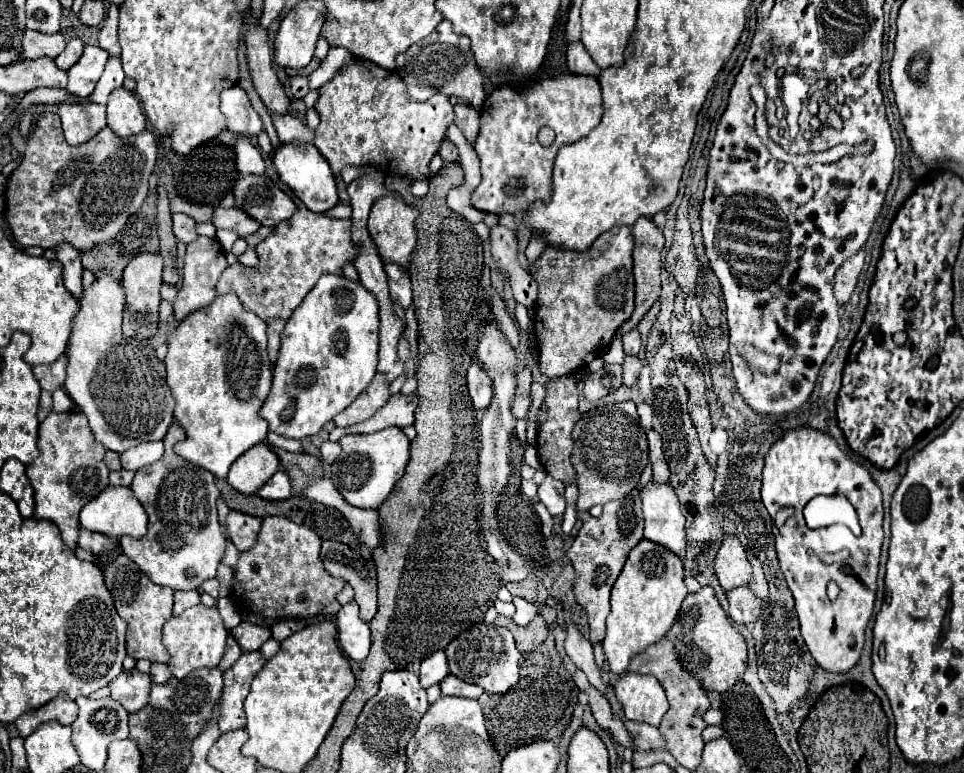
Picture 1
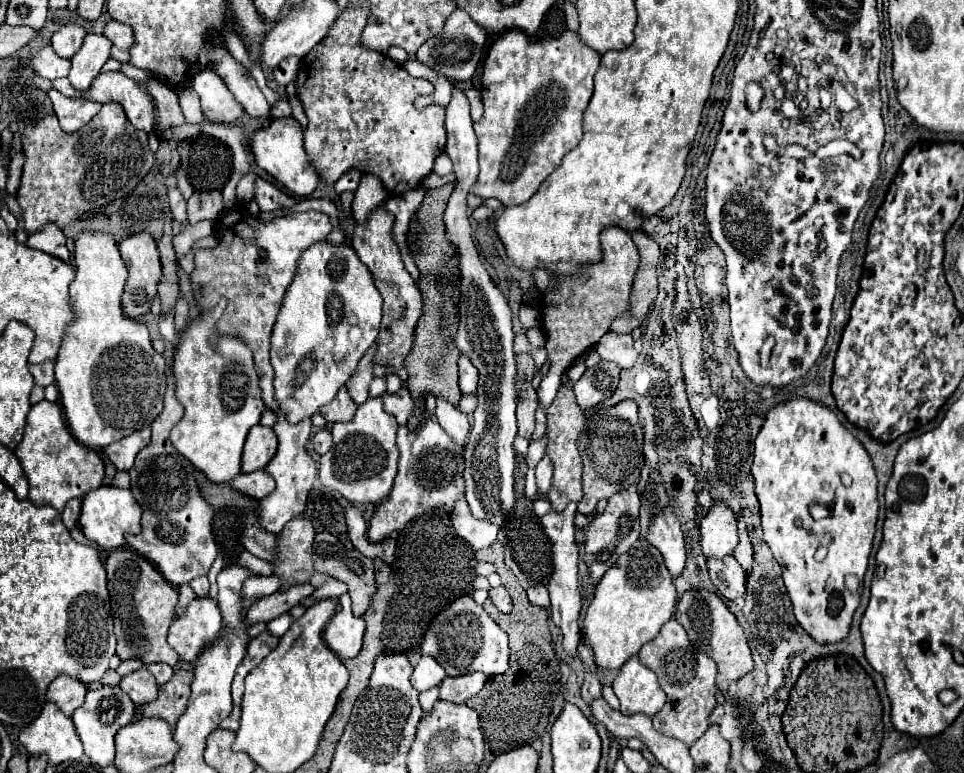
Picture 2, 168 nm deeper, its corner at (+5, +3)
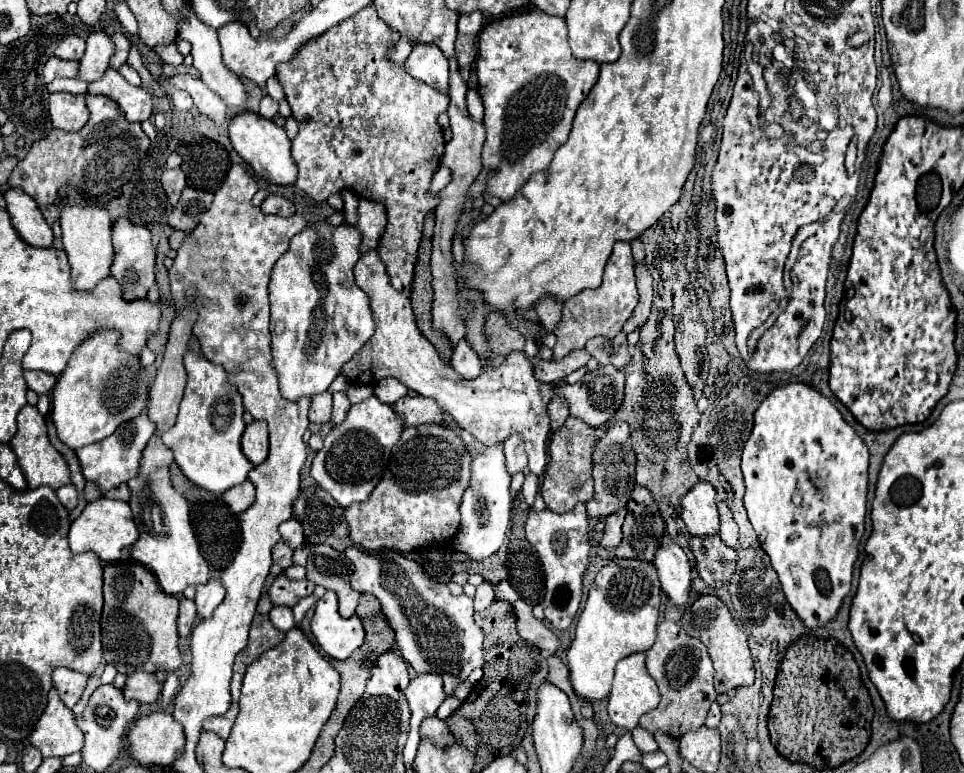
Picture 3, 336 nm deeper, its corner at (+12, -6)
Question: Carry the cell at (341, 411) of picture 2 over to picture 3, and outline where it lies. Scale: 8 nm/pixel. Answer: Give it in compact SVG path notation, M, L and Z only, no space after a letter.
M330 392L312 398L308 418L312 424L324 424L332 420L332 394Z

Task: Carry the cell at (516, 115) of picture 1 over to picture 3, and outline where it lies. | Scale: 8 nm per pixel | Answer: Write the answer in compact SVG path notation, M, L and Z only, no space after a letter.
M530 10L512 18L500 18L500 22L490 22L480 32L476 74L478 94L484 102L486 128L482 166L494 172L486 180L486 192L502 202L510 202L532 174L548 172L554 152L568 140L576 108L598 80L598 64L592 60L576 60L572 56L566 22L562 18L552 18L540 10Z

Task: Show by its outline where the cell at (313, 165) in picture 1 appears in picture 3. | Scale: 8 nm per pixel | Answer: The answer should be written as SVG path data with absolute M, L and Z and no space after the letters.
M254 112L238 114L230 122L230 142L234 150L240 154L240 158L252 166L254 174L266 182L278 184L278 186L292 186L298 176L298 168L290 156L290 140L284 132L284 128L276 126L272 120L266 120L262 116L256 116Z

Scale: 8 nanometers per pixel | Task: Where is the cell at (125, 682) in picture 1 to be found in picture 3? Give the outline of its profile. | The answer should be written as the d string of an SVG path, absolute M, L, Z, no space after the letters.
M136 672L128 676L126 686L124 686L126 700L136 700L138 704L152 704L156 702L158 694L160 694L160 684L154 674Z

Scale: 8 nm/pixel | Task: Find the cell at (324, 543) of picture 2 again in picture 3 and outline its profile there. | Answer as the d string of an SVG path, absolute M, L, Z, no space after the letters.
M316 544L308 554L306 570L308 570L306 578L310 582L336 592L340 602L340 616L350 618L356 610L360 594L350 586L350 576L354 570L352 562L348 562L344 552L338 552L324 544Z

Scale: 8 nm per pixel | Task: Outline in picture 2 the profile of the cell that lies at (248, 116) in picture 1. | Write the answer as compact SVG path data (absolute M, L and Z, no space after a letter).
M203 69L203 73L195 73L195 77L191 77L191 87L199 93L201 111L211 123L229 125L243 115L243 107L237 105L215 71Z

